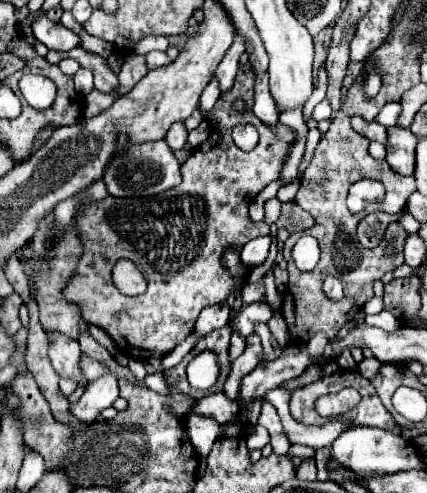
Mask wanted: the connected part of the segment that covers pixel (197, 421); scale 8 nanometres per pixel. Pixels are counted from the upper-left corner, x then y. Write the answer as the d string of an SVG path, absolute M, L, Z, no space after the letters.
M190 414L186 420L186 432L190 436L192 446L196 448L196 452L200 456L208 456L208 452L212 450L214 442L218 440L218 422L214 422L212 418L202 418L196 414Z

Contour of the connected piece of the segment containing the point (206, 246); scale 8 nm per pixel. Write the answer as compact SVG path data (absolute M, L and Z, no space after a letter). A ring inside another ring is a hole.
M250 64L244 68L240 66L232 92L228 92L228 96L220 96L220 100L216 102L216 108L212 110L212 116L208 118L208 122L212 124L210 138L204 144L200 144L192 152L192 156L182 164L182 184L180 186L176 186L168 192L156 194L156 196L148 196L148 198L106 196L104 200L98 200L98 202L92 202L88 206L80 208L76 214L76 228L80 230L78 236L84 246L84 252L78 260L74 274L82 274L82 270L88 270L90 274L104 276L114 268L118 258L128 258L144 272L144 276L148 280L148 290L142 296L118 294L112 280L68 280L68 284L64 286L64 292L62 292L68 300L72 300L80 306L82 318L88 324L100 326L102 330L106 330L112 336L112 340L118 346L118 352L122 352L124 356L147 360L151 356L162 358L164 354L172 352L194 330L194 322L204 306L213 306L228 298L230 290L232 290L232 278L228 276L228 270L220 262L222 252L226 248L234 246L241 251L250 238L268 234L268 224L264 224L264 222L252 224L252 220L248 216L248 204L250 204L250 200L254 200L258 196L258 192L264 186L268 186L272 180L278 178L288 144L294 140L296 134L292 128L282 124L280 128L276 128L280 140L272 140L272 132L268 132L268 128L264 128L264 124L260 124L260 120L256 120L256 116L248 108L248 106L252 106L252 84L254 84L254 80L252 80ZM236 100L242 100L246 104L246 108L242 112L236 110L236 106L234 106ZM240 122L254 124L258 128L260 140L252 152L242 152L238 146L234 146L232 128Z

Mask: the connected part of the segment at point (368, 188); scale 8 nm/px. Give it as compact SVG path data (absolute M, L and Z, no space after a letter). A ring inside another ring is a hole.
M360 180L348 192L348 210L360 212L370 202L382 202L384 194L384 186L378 180Z

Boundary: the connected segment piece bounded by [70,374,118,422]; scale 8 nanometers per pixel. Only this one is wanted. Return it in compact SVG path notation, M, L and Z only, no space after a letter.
M100 376L100 380L92 380L84 390L82 398L70 406L70 412L82 422L94 422L100 418L104 408L110 408L116 400L116 378L114 376Z

